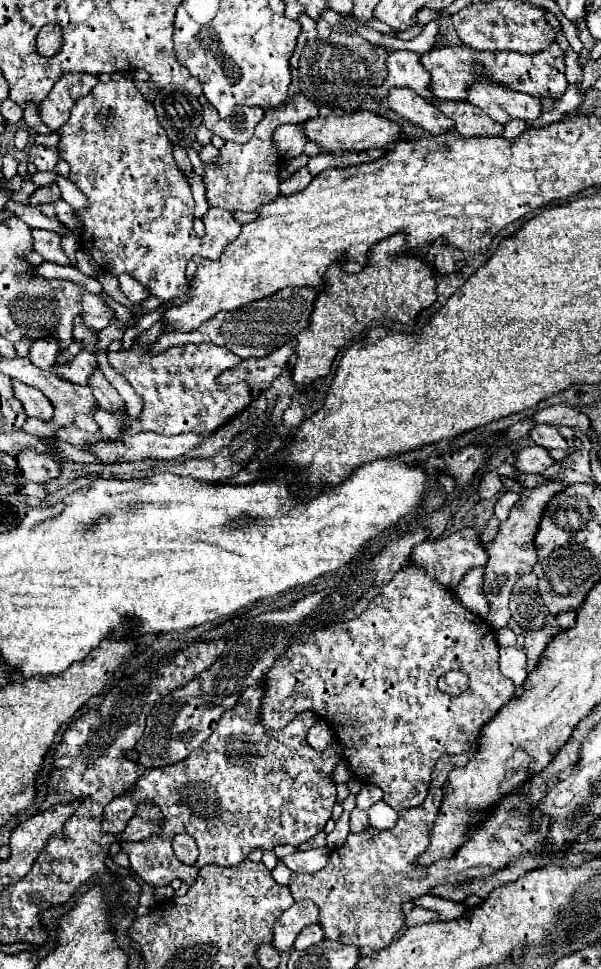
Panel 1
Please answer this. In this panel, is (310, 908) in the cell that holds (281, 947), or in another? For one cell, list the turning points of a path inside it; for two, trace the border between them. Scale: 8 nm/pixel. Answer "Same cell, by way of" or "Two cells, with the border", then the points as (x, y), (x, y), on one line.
Same cell, by way of (281, 944)

